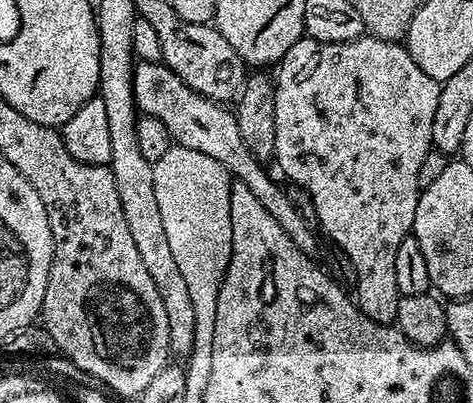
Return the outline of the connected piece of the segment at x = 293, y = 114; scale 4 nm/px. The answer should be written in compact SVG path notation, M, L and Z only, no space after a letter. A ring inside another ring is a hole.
M367 34L350 42L322 42L311 38L302 38L286 50L286 54L274 72L276 93L274 94L274 164L277 164L294 183L308 191L312 199L312 208L324 227L324 232L337 245L339 251L345 252L352 263L351 271L356 272L356 292L354 299L362 314L376 324L392 324L398 314L400 291L398 281L394 278L394 254L398 254L398 246L410 235L414 222L414 210L418 206L418 198L422 189L418 184L418 170L425 161L426 154L433 149L432 131L434 130L434 110L438 110L438 94L440 84L414 58L410 58L407 47L394 40L380 40Z

